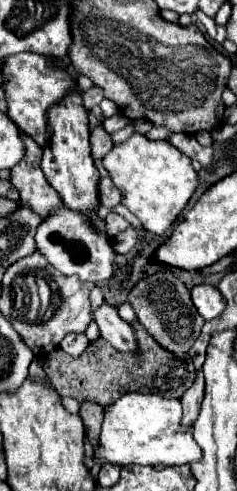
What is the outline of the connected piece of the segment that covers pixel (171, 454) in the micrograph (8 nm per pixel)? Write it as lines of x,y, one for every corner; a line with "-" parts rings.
127,393
117,403
107,405
105,421
99,435
101,447
95,449
97,463
115,463
115,465
185,465
197,463
203,459
203,451
193,439
193,425
181,425
181,401
165,399
151,393

